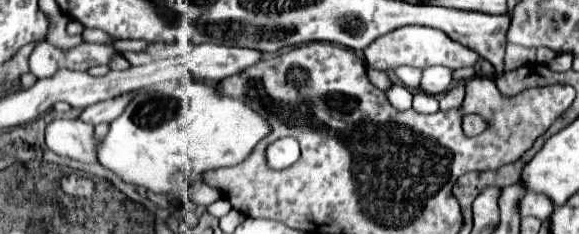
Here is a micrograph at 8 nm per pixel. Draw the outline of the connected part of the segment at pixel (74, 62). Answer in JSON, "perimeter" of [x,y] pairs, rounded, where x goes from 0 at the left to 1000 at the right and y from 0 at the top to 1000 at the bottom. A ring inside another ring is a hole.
{"perimeter":[[[74,175],[57,209],[50,244],[50,312],[57,312],[64,338],[74,338],[92,329],[102,295],[150,303],[161,278],[185,278],[192,226],[199,226],[199,209],[188,192],[140,184],[123,209],[102,209]]]}

